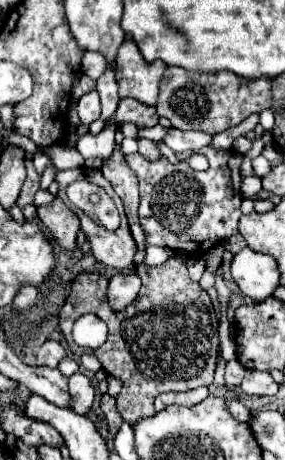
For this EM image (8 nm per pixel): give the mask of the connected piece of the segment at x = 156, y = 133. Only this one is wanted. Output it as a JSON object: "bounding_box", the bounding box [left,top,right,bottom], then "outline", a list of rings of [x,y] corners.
{"bounding_box":[138,124,166,140],"outline":[[[160,124],[158,126],[152,126],[152,128],[142,128],[138,126],[138,138],[148,138],[148,140],[162,140],[166,136],[166,128],[162,128]]]}

